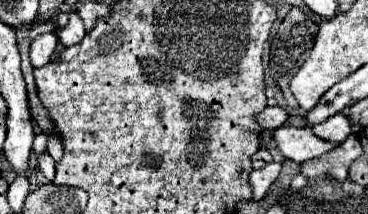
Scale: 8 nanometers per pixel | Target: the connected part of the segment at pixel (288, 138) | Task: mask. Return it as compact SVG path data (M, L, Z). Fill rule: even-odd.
M282 125L280 129L274 131L274 139L276 139L278 149L284 153L284 157L288 157L296 163L310 161L336 147L330 141L314 137L314 131L308 127L298 129L292 125Z

